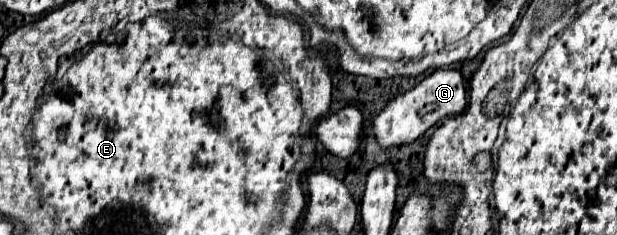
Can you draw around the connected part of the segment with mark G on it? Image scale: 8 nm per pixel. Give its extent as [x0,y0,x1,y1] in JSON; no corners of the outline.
[373,70,467,148]

